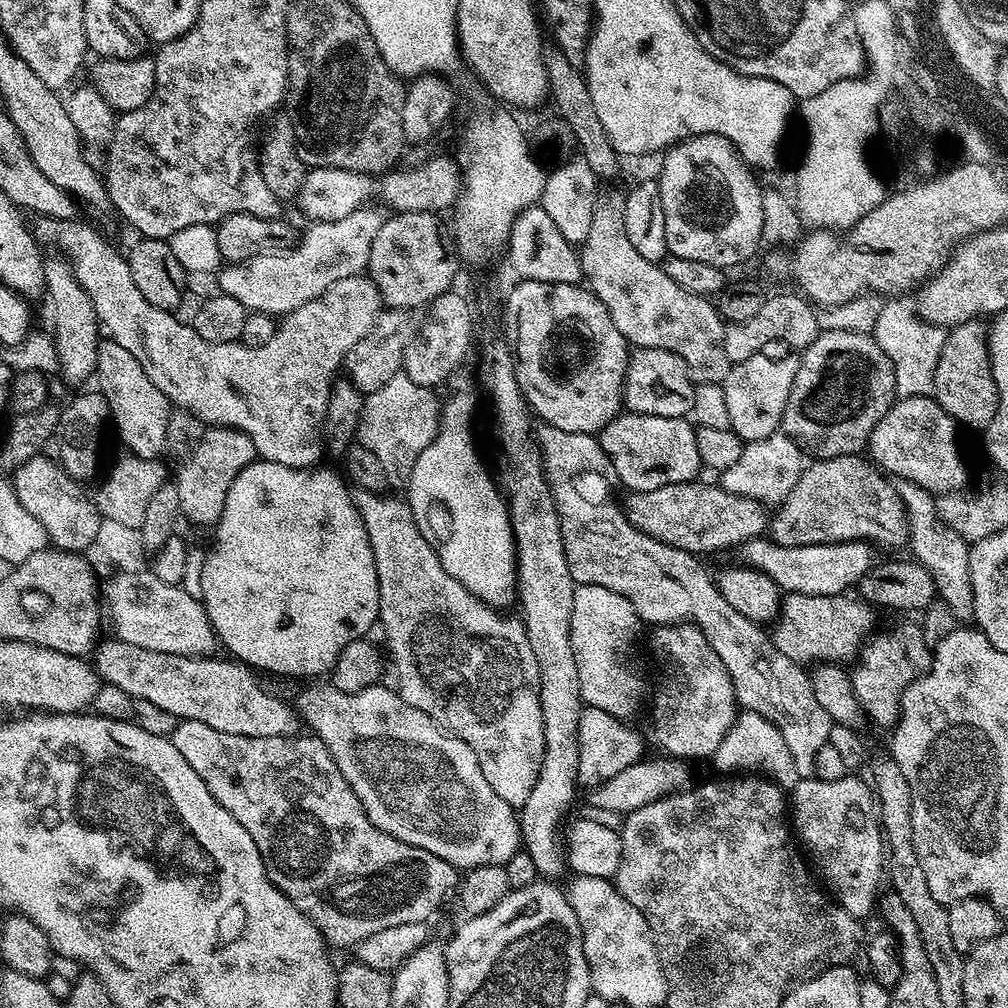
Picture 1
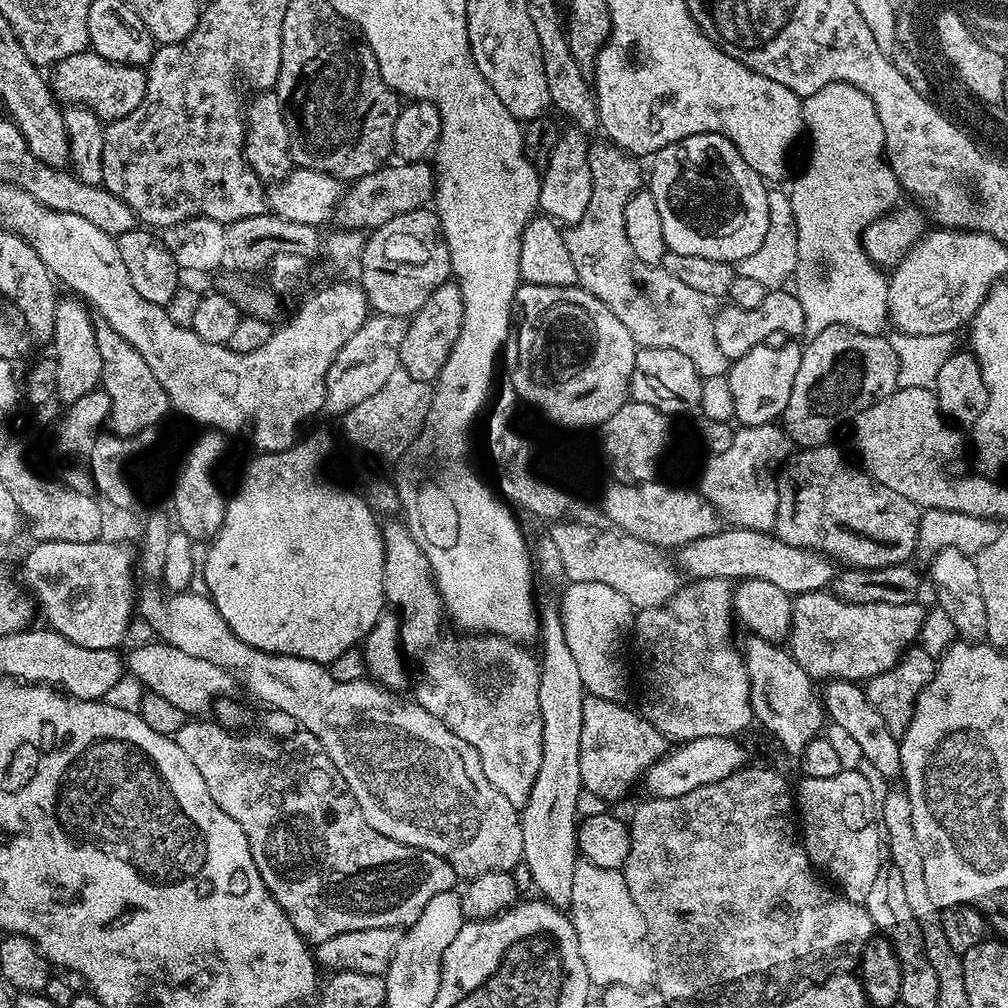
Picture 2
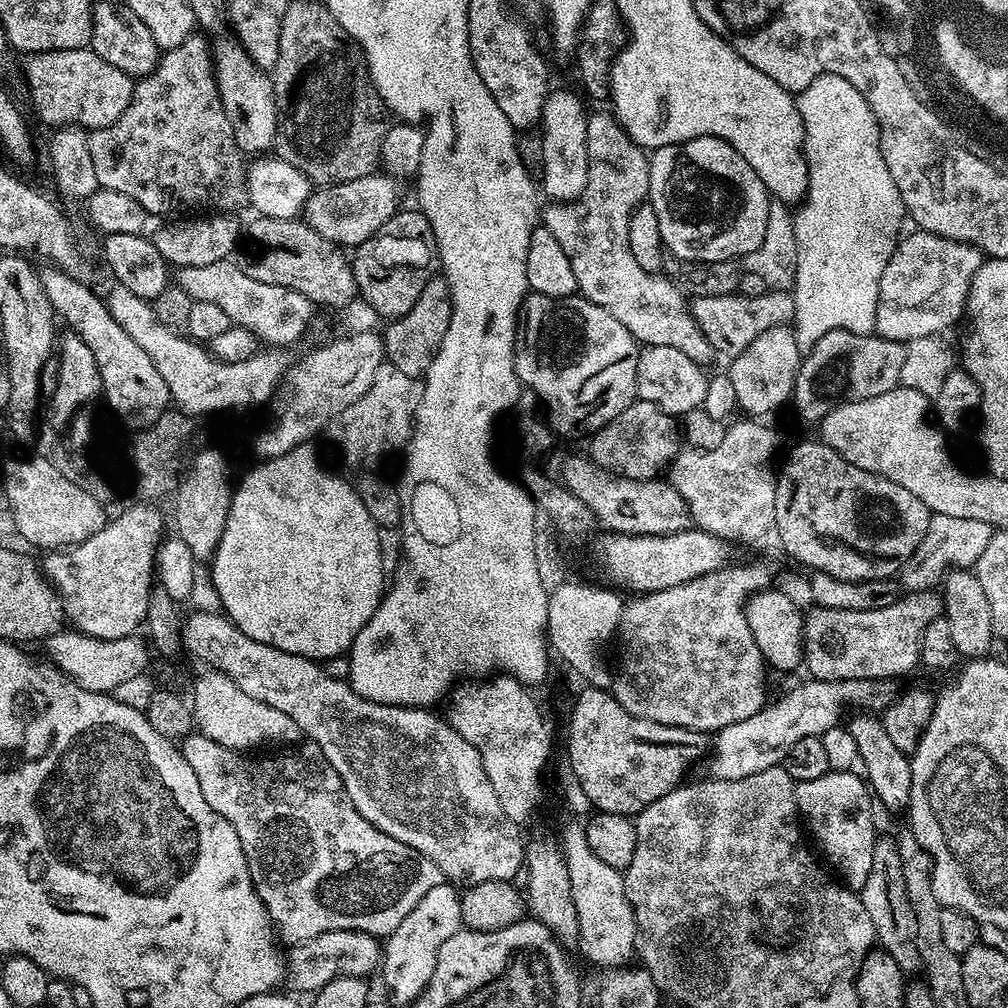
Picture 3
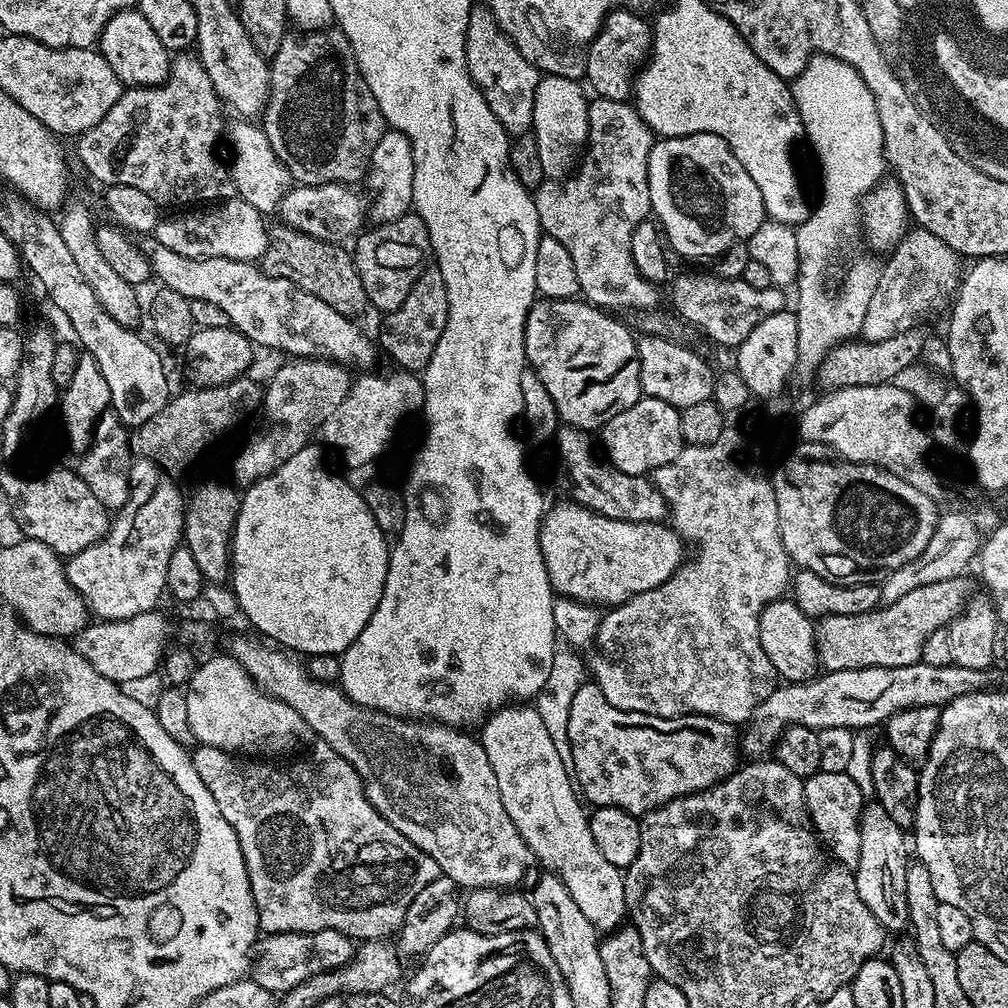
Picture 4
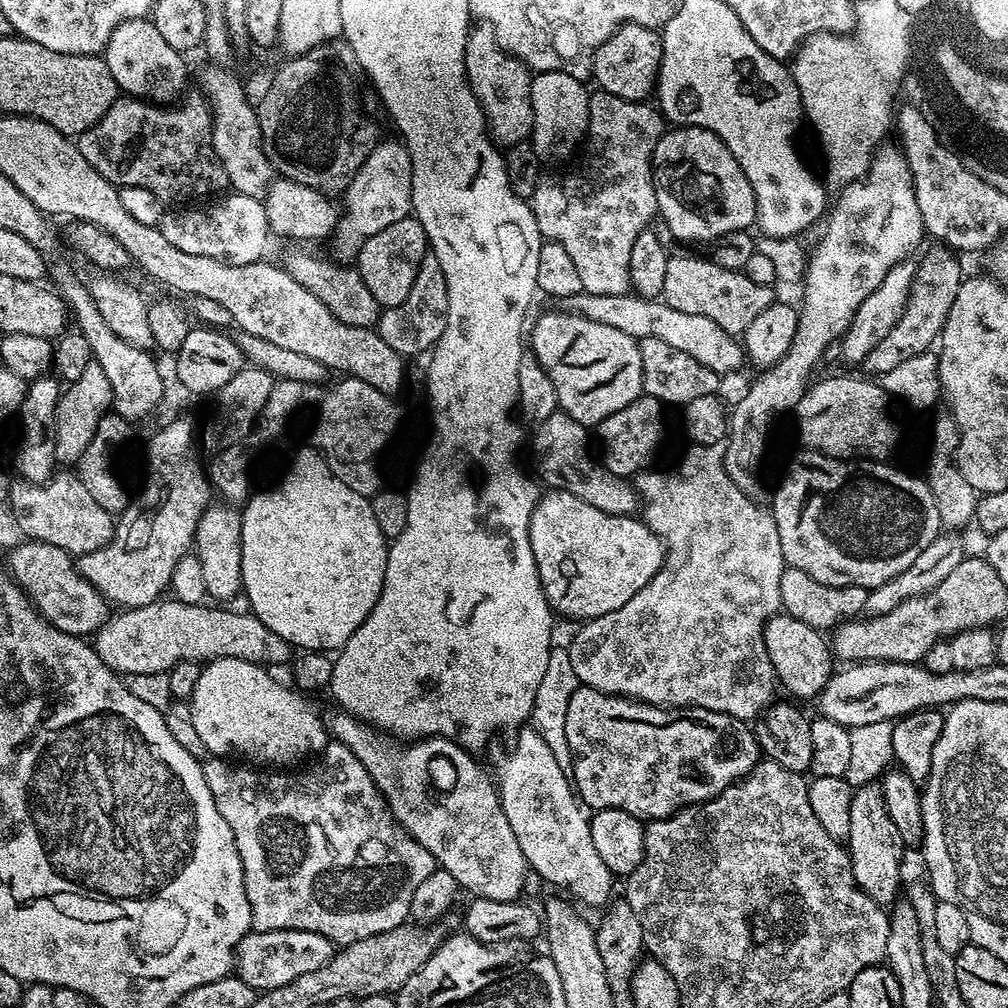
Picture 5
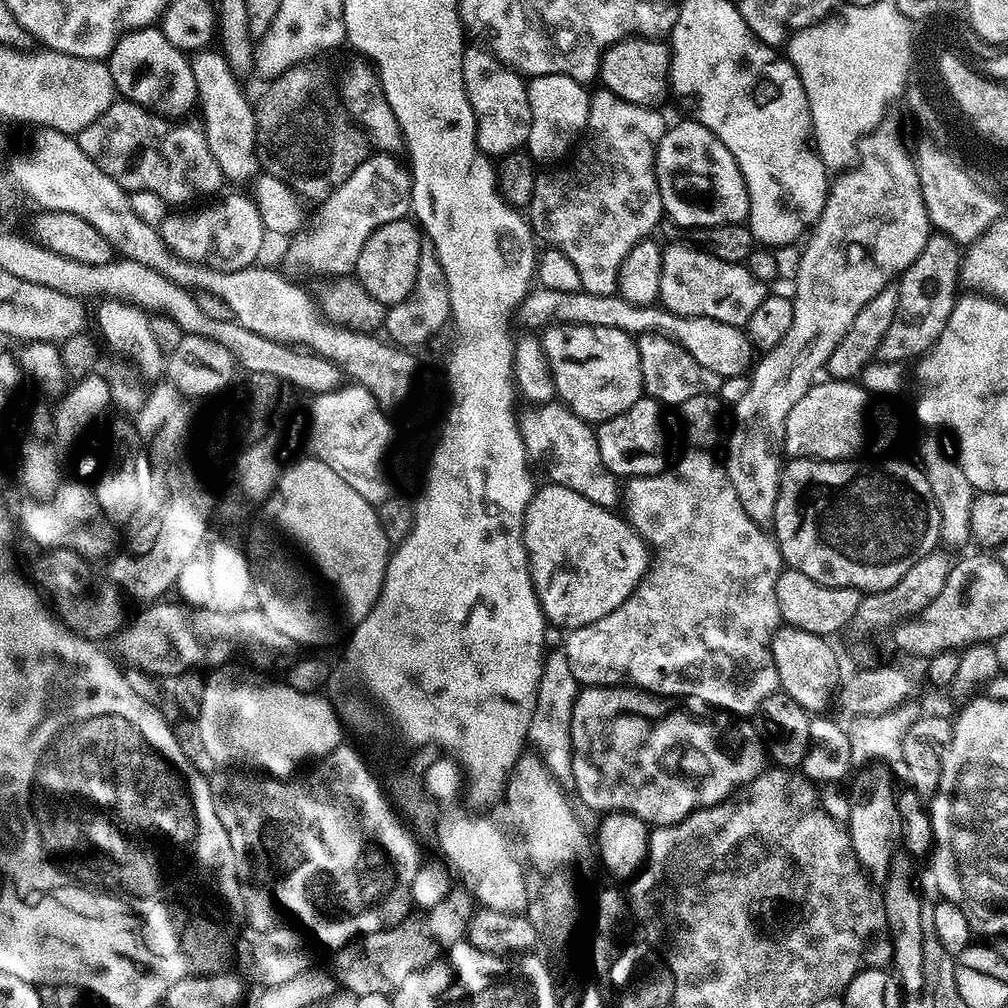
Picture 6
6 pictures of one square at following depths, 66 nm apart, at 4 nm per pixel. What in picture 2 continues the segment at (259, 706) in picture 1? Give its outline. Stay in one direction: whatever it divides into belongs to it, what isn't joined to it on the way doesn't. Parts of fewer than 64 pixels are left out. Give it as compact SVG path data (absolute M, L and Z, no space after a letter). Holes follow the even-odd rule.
M155 642L156 644L144 644L141 648L133 650L129 656L126 656L126 668L132 676L142 683L145 689L154 694L162 694L162 698L178 706L178 710L182 710L186 714L204 714L204 712L213 707L221 698L229 695L228 691L234 688L232 675L222 670L222 666L214 666L214 662L202 662L202 658L190 658L190 654L186 654L182 650L178 650L174 646L163 642Z

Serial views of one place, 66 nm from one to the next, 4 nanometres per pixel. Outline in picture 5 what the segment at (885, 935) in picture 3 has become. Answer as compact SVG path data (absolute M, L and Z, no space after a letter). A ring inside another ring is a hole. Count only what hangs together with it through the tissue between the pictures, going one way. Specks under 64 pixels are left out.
M879 783L862 785L853 791L850 802L850 834L846 838L846 847L852 857L852 869L860 889L874 898L876 904L895 904L900 888L900 859L904 856L906 845L898 826L894 826L894 821L890 818Z

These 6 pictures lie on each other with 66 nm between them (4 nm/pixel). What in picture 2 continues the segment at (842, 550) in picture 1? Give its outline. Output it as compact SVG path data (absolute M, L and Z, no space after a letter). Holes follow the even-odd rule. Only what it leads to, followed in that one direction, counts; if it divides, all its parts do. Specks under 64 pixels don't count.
M725 527L706 538L698 538L684 545L679 549L678 556L679 571L684 574L689 572L692 575L689 577L701 580L722 578L729 582L765 580L793 597L803 592L825 591L838 575L837 565L821 552L790 546L772 532L759 532L753 528Z

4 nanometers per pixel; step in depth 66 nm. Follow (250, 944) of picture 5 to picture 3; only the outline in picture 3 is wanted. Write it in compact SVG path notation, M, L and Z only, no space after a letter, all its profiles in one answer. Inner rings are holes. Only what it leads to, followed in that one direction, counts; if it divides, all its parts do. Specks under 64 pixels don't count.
M330 930L326 934L318 934L318 938L304 940L300 944L292 944L286 952L286 984L289 984L293 993L308 992L315 994L322 986L330 981L337 980L343 976L358 976L361 978L371 977L371 972L381 967L382 944L379 939L358 930Z

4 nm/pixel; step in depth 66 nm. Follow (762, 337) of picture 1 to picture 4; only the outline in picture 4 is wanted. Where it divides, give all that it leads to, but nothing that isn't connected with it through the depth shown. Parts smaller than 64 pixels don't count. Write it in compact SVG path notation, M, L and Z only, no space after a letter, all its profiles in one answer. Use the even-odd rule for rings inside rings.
M688 272L672 284L672 304L682 319L694 324L705 332L710 339L729 350L735 349L770 314L785 311L783 287L773 286L766 289L755 289L742 279L723 280L721 276L704 272Z

